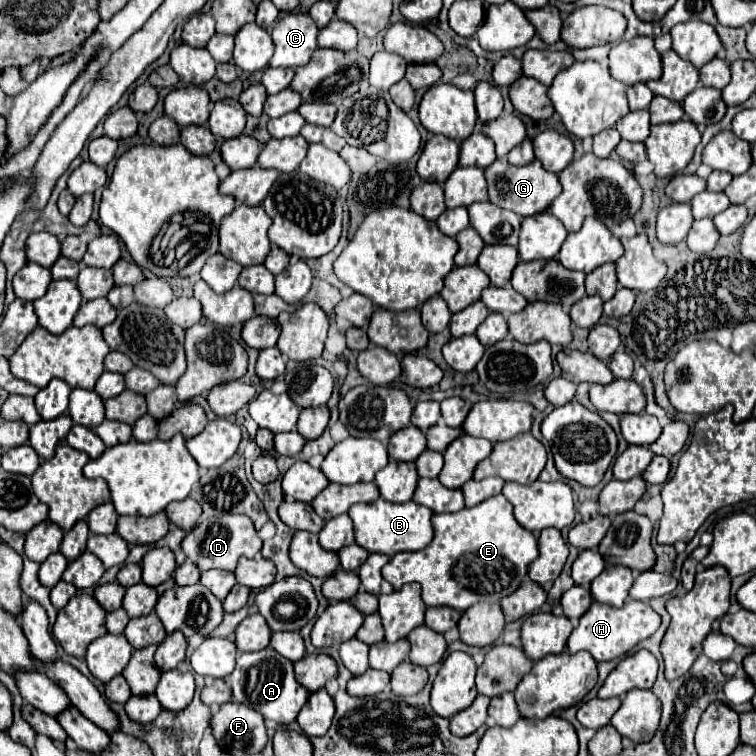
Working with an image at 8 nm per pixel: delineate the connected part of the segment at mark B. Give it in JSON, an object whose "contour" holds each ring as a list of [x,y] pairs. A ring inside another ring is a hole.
{"contour":[[[378,498],[370,504],[354,504],[348,510],[348,516],[354,522],[356,544],[366,548],[368,552],[394,556],[404,550],[422,550],[432,542],[432,510],[412,500],[406,504],[390,504],[384,498]]]}

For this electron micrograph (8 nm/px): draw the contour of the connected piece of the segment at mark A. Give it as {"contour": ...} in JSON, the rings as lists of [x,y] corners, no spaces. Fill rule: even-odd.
{"contour":[[[264,648],[260,652],[238,654],[234,672],[230,676],[226,676],[224,680],[232,688],[234,700],[258,710],[266,720],[274,720],[282,726],[294,722],[300,708],[308,700],[308,692],[294,678],[292,662],[284,656],[280,656],[272,648]]]}

